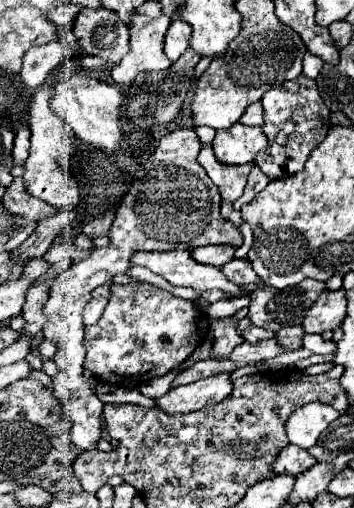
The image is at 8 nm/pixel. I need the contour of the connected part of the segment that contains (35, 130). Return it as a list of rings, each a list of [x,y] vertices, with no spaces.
[[[46,84],[44,88],[36,90],[36,96],[30,106],[30,130],[32,130],[32,146],[30,156],[24,162],[24,188],[34,198],[40,198],[56,208],[78,204],[80,200],[80,186],[64,176],[64,172],[58,166],[58,160],[66,156],[66,152],[74,146],[74,132],[50,110],[48,98],[54,84]]]

